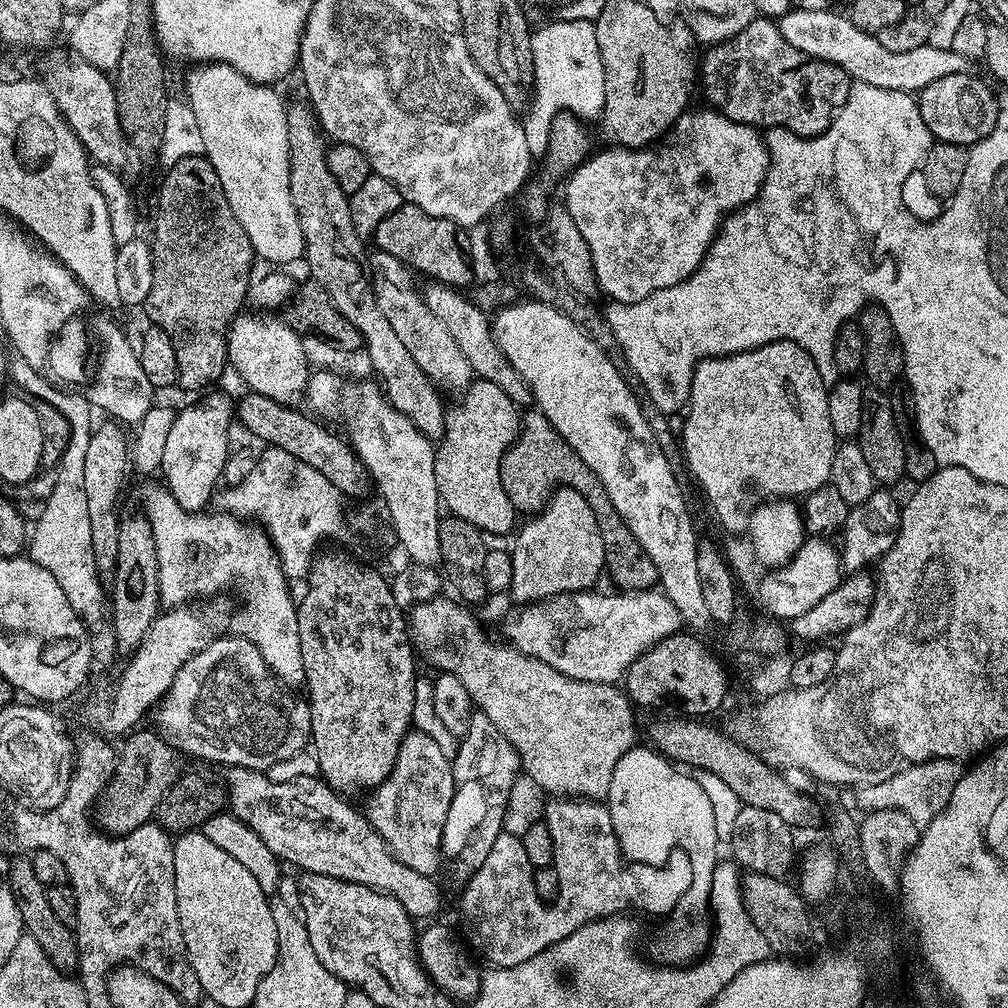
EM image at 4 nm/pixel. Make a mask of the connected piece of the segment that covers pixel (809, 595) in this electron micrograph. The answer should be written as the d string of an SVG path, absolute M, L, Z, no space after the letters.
M828 538L805 539L788 563L764 572L766 574L761 578L756 592L760 595L761 606L774 615L771 617L790 622L798 618L798 614L806 614L810 606L818 606L818 602L822 602L830 590L839 586L842 579L841 553L837 545L832 545L830 541Z

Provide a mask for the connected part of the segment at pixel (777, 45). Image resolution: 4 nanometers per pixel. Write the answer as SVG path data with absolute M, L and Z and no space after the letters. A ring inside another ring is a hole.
M772 18L752 20L746 30L705 52L698 64L698 84L704 87L707 107L757 130L789 128L800 136L817 136L832 123L841 98L848 97L854 83L846 70L802 54L786 42Z

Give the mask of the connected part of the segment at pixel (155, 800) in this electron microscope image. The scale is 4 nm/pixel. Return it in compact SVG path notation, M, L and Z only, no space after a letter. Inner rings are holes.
M133 731L129 735L133 736L125 742L124 749L119 749L116 772L98 804L99 827L114 836L124 836L140 824L149 823L155 817L156 807L162 802L166 790L182 775L181 753L155 731L140 731Z

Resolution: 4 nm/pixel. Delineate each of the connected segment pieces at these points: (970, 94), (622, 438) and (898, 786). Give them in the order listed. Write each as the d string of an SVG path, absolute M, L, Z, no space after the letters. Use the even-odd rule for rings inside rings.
M965 70L958 74L946 74L946 78L930 82L930 86L926 86L918 93L923 131L936 136L932 138L939 143L971 146L996 129L1002 105L996 101L996 96L992 93L993 85L987 79L984 81L971 76L970 72Z
M528 298L525 304L520 303L513 302L499 309L491 321L492 332L510 366L514 366L514 370L518 370L518 374L527 382L535 407L548 419L550 426L554 426L554 430L558 430L564 441L579 454L582 462L594 470L614 510L618 510L622 522L630 534L634 534L638 546L642 546L650 562L654 562L659 587L670 598L670 602L674 602L683 623L709 623L706 598L702 598L702 582L698 582L698 535L692 525L692 516L688 513L688 504L684 501L684 492L631 386L624 381L625 373L616 369L615 362L596 345L597 341L583 328L579 328L566 313L559 312L551 304L541 304L535 298Z
M928 760L925 764L909 764L881 784L861 787L856 800L864 810L896 808L909 815L917 825L923 826L929 824L950 802L950 794L954 794L954 786L960 781L961 775L961 765L955 760Z

